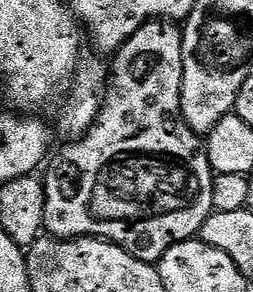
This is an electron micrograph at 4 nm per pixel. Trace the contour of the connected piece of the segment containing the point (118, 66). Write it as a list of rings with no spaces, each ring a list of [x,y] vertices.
[[[153,19],[151,23],[142,25],[142,29],[138,29],[138,33],[134,33],[134,37],[126,40],[121,45],[120,50],[115,52],[113,59],[116,60],[112,63],[112,71],[110,67],[110,82],[107,84],[106,94],[103,96],[100,111],[97,112],[96,119],[92,122],[92,127],[75,141],[69,142],[72,143],[69,147],[62,148],[60,156],[56,160],[53,158],[43,172],[42,178],[44,180],[44,192],[46,193],[44,229],[49,236],[58,239],[82,239],[85,237],[107,239],[109,243],[126,249],[126,253],[138,257],[144,263],[153,265],[159,264],[160,258],[174,245],[199,236],[202,225],[212,215],[214,210],[212,205],[214,172],[208,160],[208,152],[201,136],[194,134],[182,117],[180,94],[182,93],[183,40],[184,32],[179,22]]]

